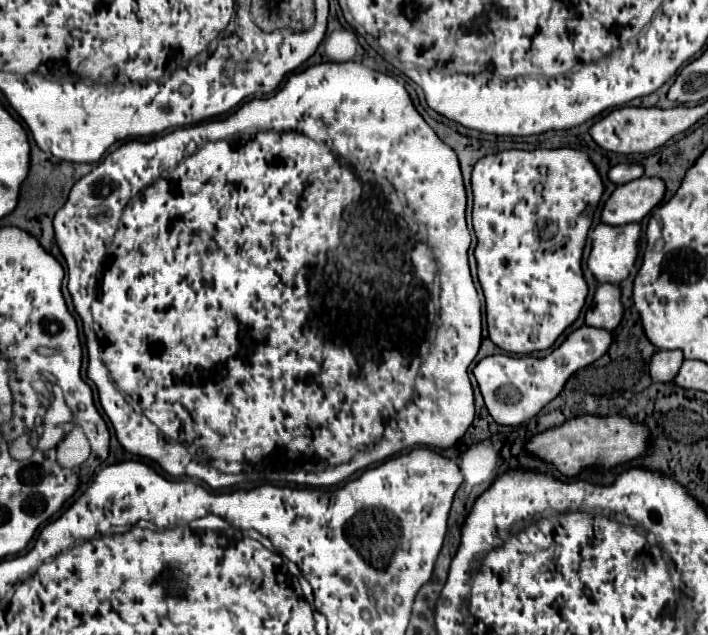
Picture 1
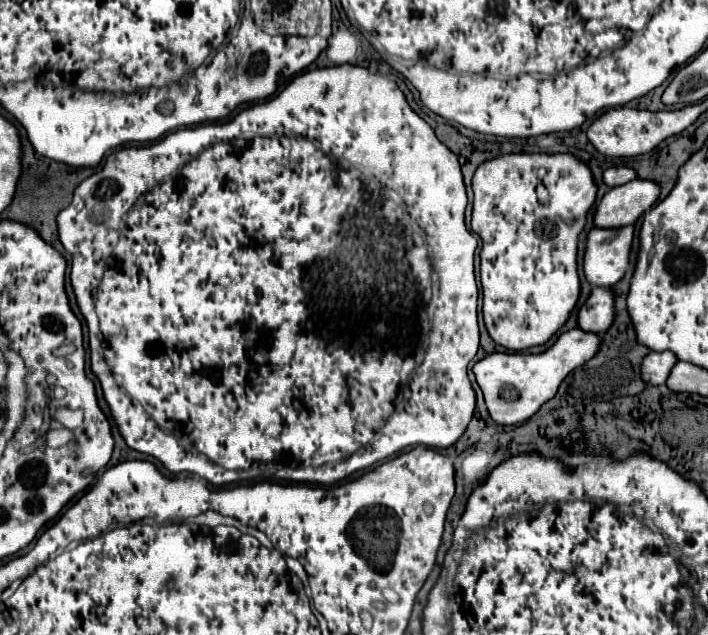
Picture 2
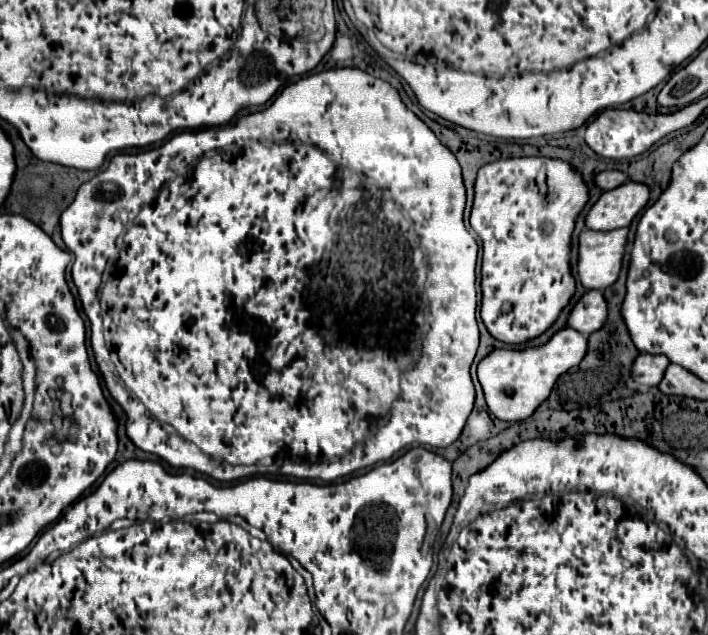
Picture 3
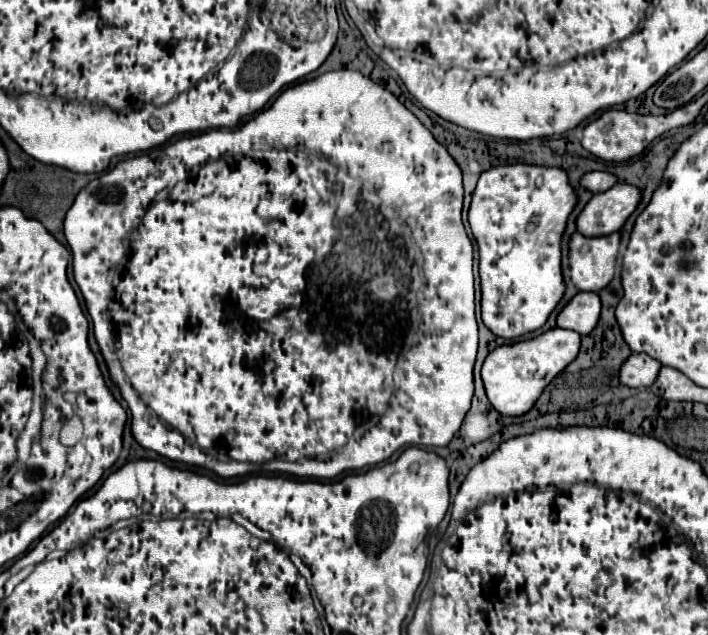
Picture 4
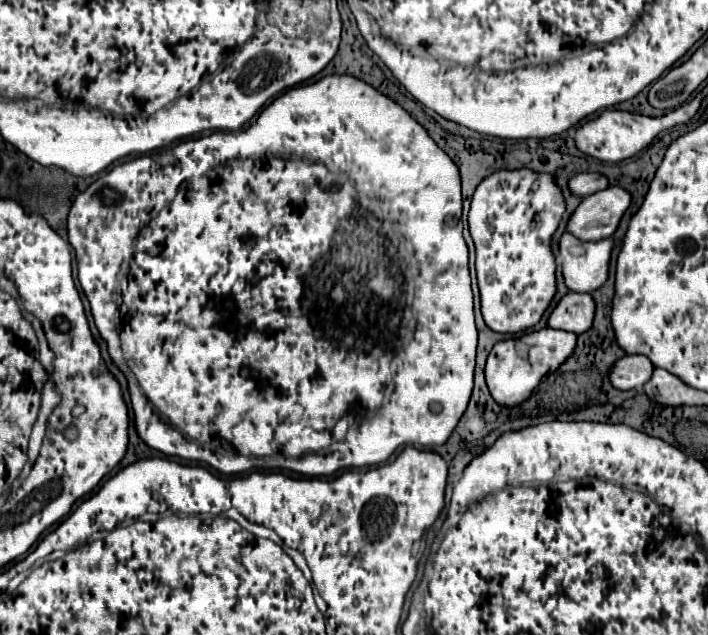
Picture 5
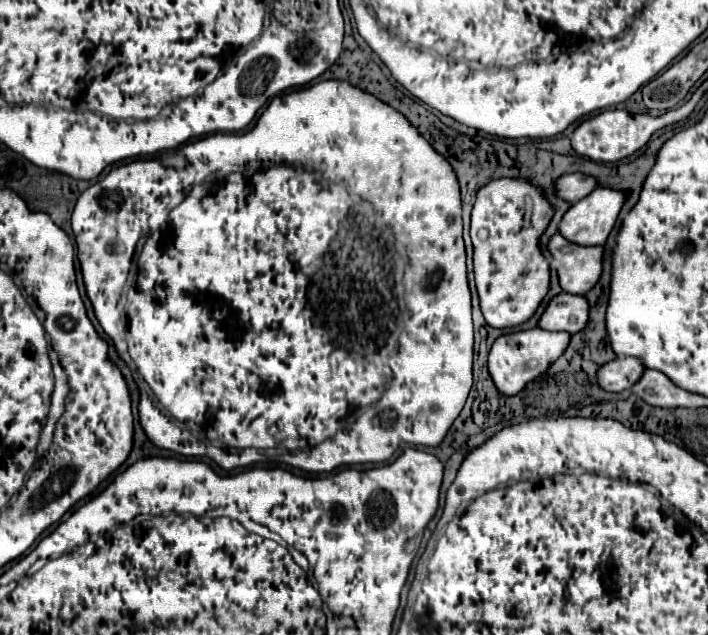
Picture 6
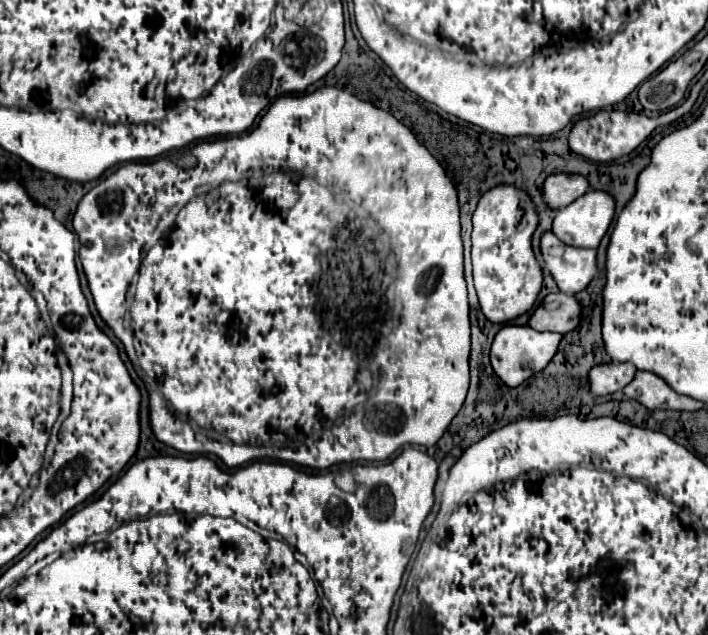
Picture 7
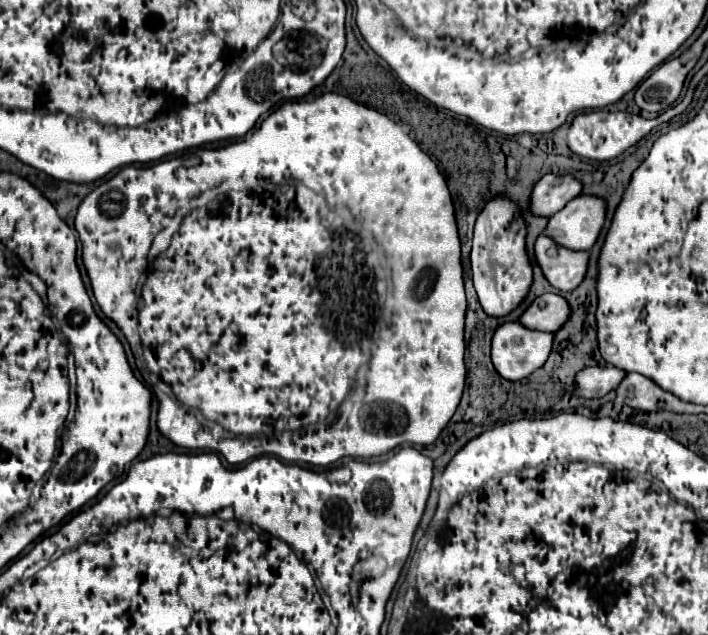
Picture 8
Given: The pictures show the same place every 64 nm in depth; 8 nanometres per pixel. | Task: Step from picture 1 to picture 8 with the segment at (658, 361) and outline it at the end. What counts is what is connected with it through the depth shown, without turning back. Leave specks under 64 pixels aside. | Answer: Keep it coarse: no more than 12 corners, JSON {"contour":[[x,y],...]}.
{"contour":[[590,366],[576,376],[578,394],[600,398],[616,390],[628,372]]}

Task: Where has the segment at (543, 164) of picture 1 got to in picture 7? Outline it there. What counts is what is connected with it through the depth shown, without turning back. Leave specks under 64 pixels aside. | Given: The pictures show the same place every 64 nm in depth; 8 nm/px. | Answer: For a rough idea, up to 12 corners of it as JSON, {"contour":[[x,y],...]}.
{"contour":[[524,190],[480,196],[472,222],[482,314],[508,324],[544,282]]}

